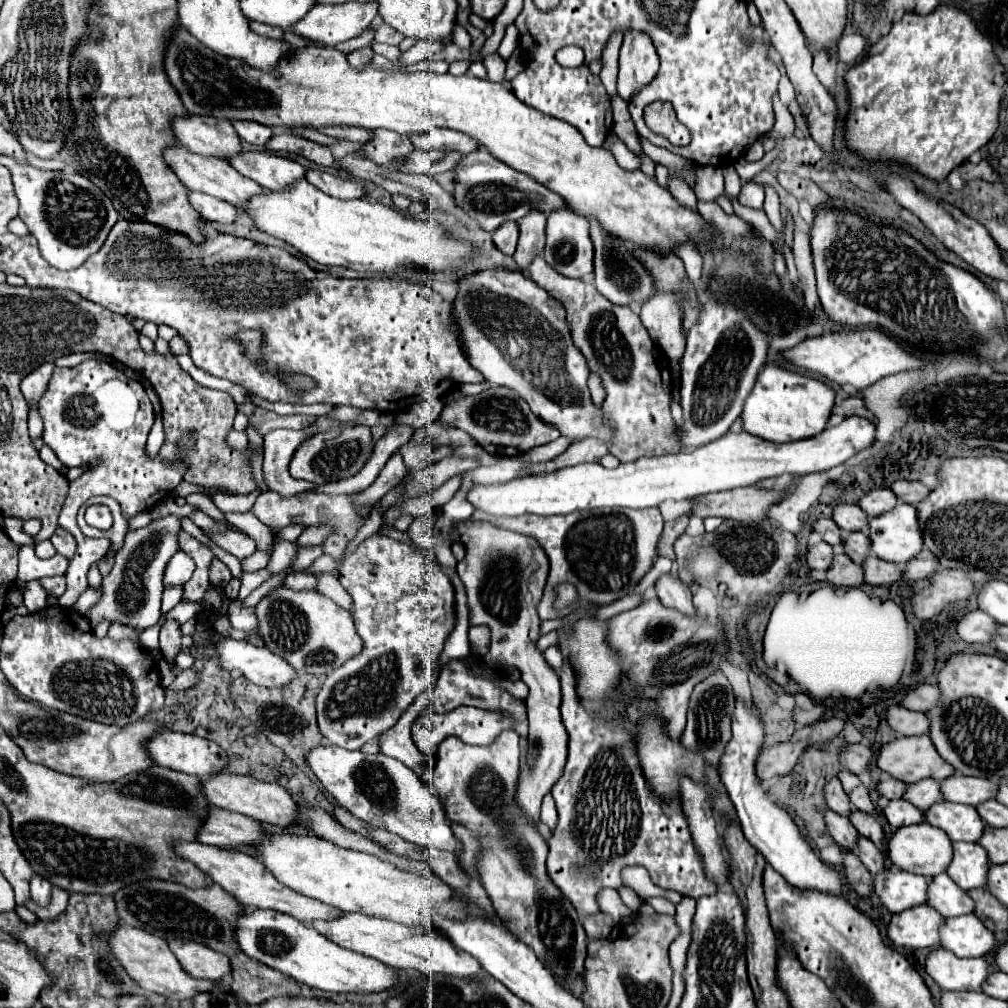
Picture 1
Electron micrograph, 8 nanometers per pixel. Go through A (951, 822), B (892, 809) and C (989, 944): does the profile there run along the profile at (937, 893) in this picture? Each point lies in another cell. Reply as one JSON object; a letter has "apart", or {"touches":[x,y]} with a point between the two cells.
{"A":"apart","B":"apart","C":{"touches":[959,915]}}

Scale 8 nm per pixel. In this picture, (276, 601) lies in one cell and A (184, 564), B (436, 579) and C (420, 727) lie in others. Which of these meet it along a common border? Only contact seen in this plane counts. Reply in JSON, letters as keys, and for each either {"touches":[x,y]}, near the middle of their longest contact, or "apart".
{"A":"apart","B":{"touches":[355,654]},"C":"apart"}

